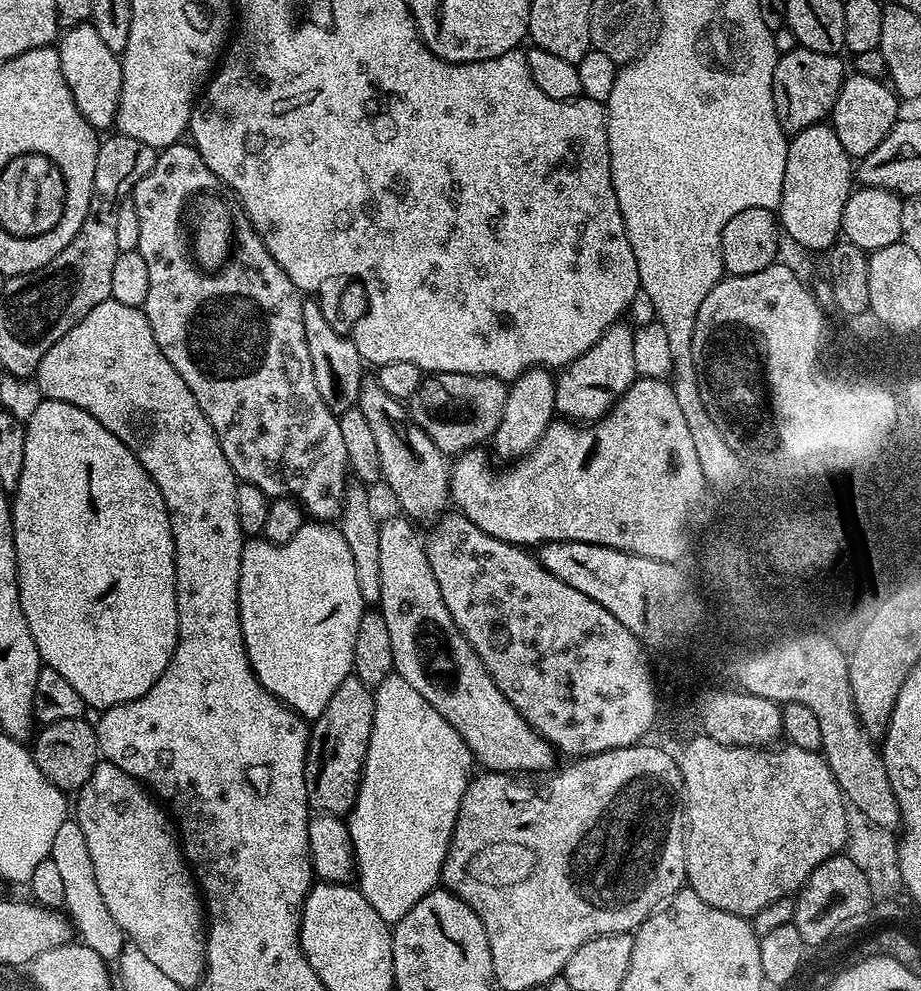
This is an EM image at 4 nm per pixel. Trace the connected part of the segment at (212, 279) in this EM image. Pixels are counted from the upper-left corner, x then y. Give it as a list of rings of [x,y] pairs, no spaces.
[[[243,210],[237,211],[234,216],[234,247],[231,249],[230,259],[227,263],[219,270],[211,272],[193,262],[192,270],[194,270],[194,274],[190,272],[190,276],[186,276],[186,296],[184,294],[182,296],[164,296],[162,290],[168,290],[168,288],[166,286],[162,288],[154,280],[150,280],[150,290],[146,290],[146,302],[142,307],[154,330],[154,338],[158,342],[162,354],[166,354],[166,358],[170,358],[170,366],[174,366],[174,370],[178,370],[178,374],[182,374],[182,382],[186,382],[186,386],[190,386],[190,394],[194,394],[194,398],[198,398],[198,402],[202,406],[202,414],[206,414],[206,418],[218,438],[218,446],[222,446],[222,454],[226,454],[226,462],[230,462],[237,481],[250,486],[258,486],[258,490],[262,490],[262,494],[266,494],[269,498],[295,500],[313,521],[339,521],[341,508],[344,505],[346,485],[350,480],[346,446],[342,443],[342,430],[338,416],[328,409],[326,402],[322,402],[322,398],[318,394],[318,386],[314,386],[314,370],[310,370],[310,350],[306,350],[306,330],[302,326],[302,293],[300,289],[294,286],[294,282],[290,282],[290,278],[286,278],[286,270],[282,270],[282,266],[278,266],[278,262],[274,262],[270,250],[266,250],[262,238],[254,230],[250,218]]]

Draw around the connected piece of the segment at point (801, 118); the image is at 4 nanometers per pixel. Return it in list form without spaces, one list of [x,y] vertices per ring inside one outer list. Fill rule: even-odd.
[[[799,46],[777,59],[772,89],[776,113],[785,133],[801,132],[831,117],[832,107],[846,79],[844,64],[840,59],[839,55],[818,54]]]

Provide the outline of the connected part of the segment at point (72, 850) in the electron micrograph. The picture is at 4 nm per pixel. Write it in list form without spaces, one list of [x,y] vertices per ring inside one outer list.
[[[74,818],[64,820],[56,828],[56,833],[50,836],[50,858],[58,865],[58,874],[62,877],[62,890],[66,893],[64,908],[66,915],[78,937],[79,943],[86,945],[94,954],[98,954],[105,962],[112,962],[120,957],[126,943],[124,931],[114,922],[110,910],[106,910],[106,901],[98,890],[98,881],[94,878],[94,862],[90,862],[90,846],[86,846],[86,838]]]

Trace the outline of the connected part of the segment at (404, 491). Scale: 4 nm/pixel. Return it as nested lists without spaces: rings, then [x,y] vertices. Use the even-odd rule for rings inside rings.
[[[365,379],[361,384],[358,407],[369,423],[370,431],[374,433],[380,475],[400,504],[400,512],[413,522],[439,521],[450,508],[450,464],[444,461],[447,460],[445,453],[440,452],[438,446],[434,446],[427,434],[412,421],[407,407],[401,401],[390,398],[390,394],[386,394],[375,379]]]

